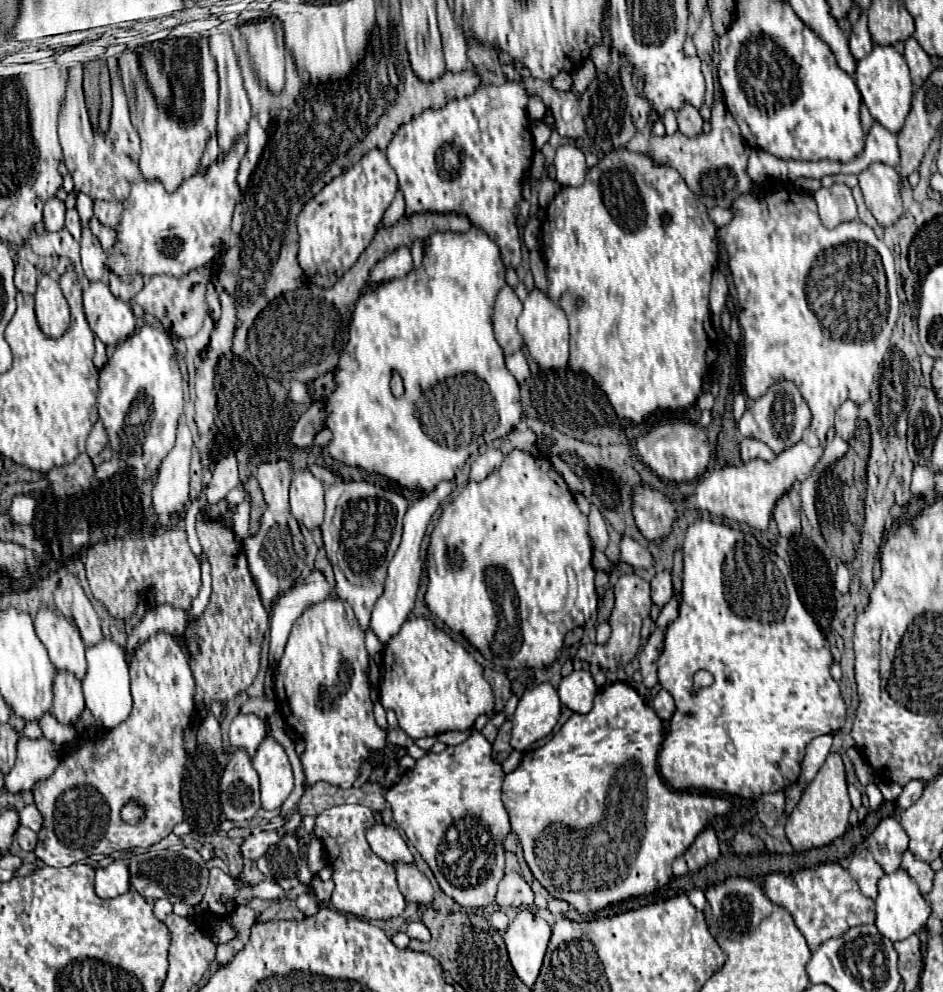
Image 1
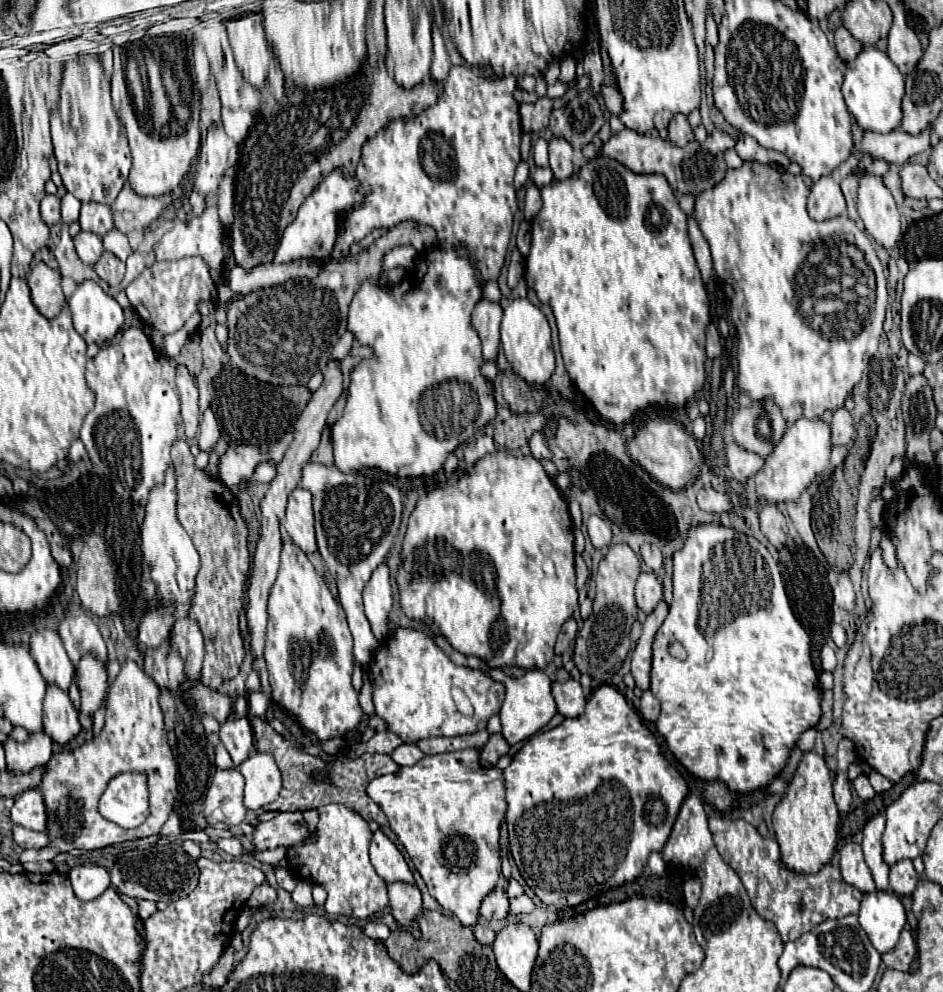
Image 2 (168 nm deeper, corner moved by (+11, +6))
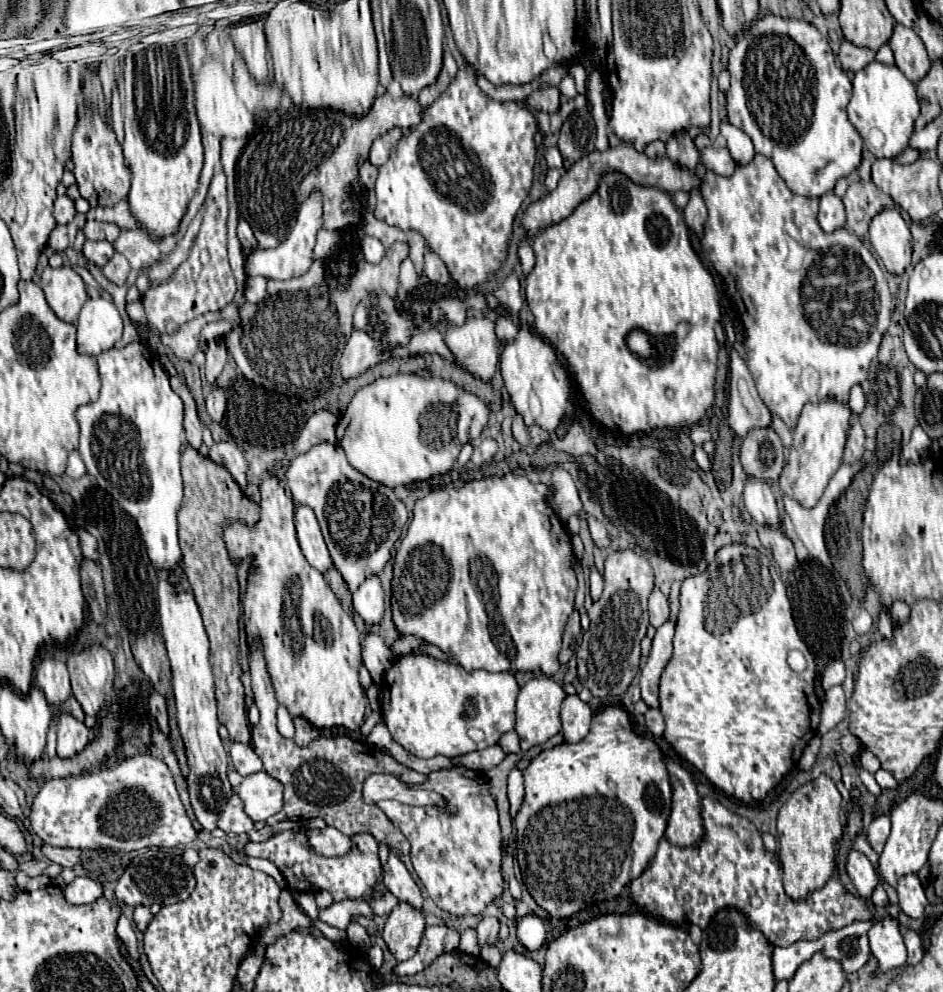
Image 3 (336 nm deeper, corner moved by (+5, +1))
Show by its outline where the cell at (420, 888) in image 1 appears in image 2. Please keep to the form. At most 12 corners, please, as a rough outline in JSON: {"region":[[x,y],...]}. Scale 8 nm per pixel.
{"region":[[389,884],[395,922],[411,928],[421,914],[417,886]]}

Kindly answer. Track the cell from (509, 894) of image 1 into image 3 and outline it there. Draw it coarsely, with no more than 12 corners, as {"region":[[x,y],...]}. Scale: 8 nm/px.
{"region":[[483,917],[477,925],[479,945],[495,943],[499,919]]}

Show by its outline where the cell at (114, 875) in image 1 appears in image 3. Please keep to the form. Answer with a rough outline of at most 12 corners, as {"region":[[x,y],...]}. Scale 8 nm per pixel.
{"region":[[77,877],[65,887],[73,905],[95,903],[103,885],[91,877]]}

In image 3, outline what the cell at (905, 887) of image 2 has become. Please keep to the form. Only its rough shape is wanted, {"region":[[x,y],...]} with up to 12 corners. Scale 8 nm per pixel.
{"region":[[917,875],[897,883],[899,907],[923,915],[927,899]]}

